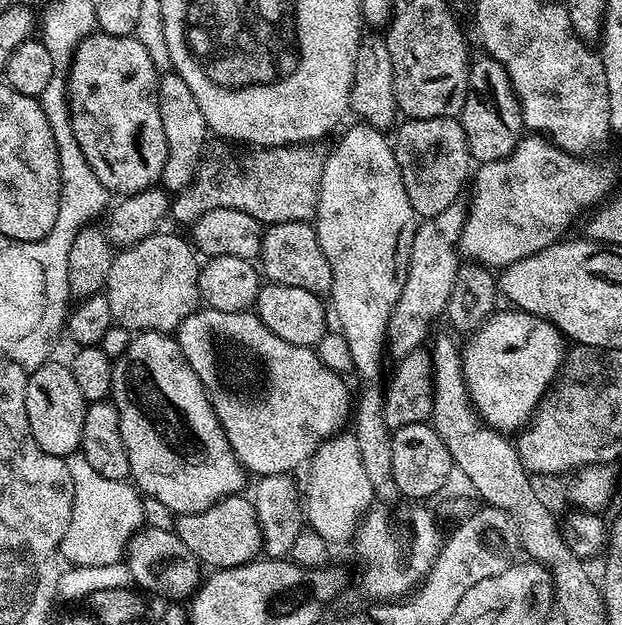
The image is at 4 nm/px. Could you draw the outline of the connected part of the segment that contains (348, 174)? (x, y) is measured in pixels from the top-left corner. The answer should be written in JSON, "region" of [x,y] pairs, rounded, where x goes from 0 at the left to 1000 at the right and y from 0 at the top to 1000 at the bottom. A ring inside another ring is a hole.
{"region":[[[584,195],[568,200],[568,205],[555,203],[545,213],[547,226],[521,251],[505,363],[511,394],[518,394],[518,406],[524,406],[524,419],[531,422],[531,499],[539,517],[540,512],[547,517],[542,518],[543,530],[556,541],[556,554],[563,554],[571,600],[579,600],[585,608],[605,608],[611,602],[611,581],[621,571],[627,496],[633,496],[633,483],[640,483],[640,470],[646,470],[646,458],[656,443],[659,394],[669,373],[672,347],[666,330],[659,330],[659,317],[640,272],[637,240],[625,219],[622,224],[617,219],[622,216],[613,206]]]}

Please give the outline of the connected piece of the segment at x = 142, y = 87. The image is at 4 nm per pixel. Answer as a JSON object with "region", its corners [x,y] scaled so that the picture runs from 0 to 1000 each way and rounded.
{"region":[[[153,50],[140,58],[129,72],[122,75],[122,85],[116,93],[116,104],[109,109],[109,174],[113,176],[113,195],[119,208],[119,221],[125,221],[125,234],[132,234],[132,246],[138,246],[138,259],[158,278],[158,291],[170,298],[175,309],[190,309],[195,315],[212,314],[219,307],[235,306],[236,301],[257,294],[260,266],[267,266],[267,208],[260,208],[260,182],[254,182],[254,157],[251,155],[251,138],[254,133],[254,110],[248,99],[241,99],[241,86],[235,86],[235,74],[222,67],[217,56],[185,58],[164,50]]]}

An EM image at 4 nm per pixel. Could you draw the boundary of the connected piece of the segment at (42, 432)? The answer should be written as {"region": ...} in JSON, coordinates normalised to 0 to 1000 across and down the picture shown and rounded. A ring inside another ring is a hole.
{"region":[[[79,579],[45,595],[42,611],[42,669],[55,707],[82,730],[111,730],[129,715],[132,669],[138,642],[119,613],[119,598],[108,581]]]}

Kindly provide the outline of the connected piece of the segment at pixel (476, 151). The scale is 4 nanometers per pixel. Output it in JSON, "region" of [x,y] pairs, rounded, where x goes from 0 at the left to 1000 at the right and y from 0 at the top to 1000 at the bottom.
{"region":[[[772,86],[772,91],[760,94],[752,106],[752,149],[749,163],[736,187],[740,198],[746,203],[749,227],[752,229],[752,248],[767,264],[781,259],[794,259],[814,253],[826,240],[826,234],[836,226],[844,210],[842,184],[836,179],[836,165],[830,147],[823,142],[820,118],[810,110],[794,91],[783,86]]]}

